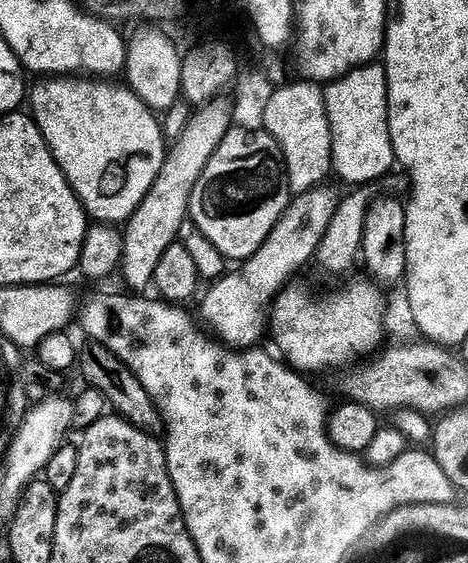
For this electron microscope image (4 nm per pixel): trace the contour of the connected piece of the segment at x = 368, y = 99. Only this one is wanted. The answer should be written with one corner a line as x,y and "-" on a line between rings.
381,63
353,69
324,90
324,105
332,135
332,168
350,185
369,185
393,165
393,141
389,127
391,85
388,70

